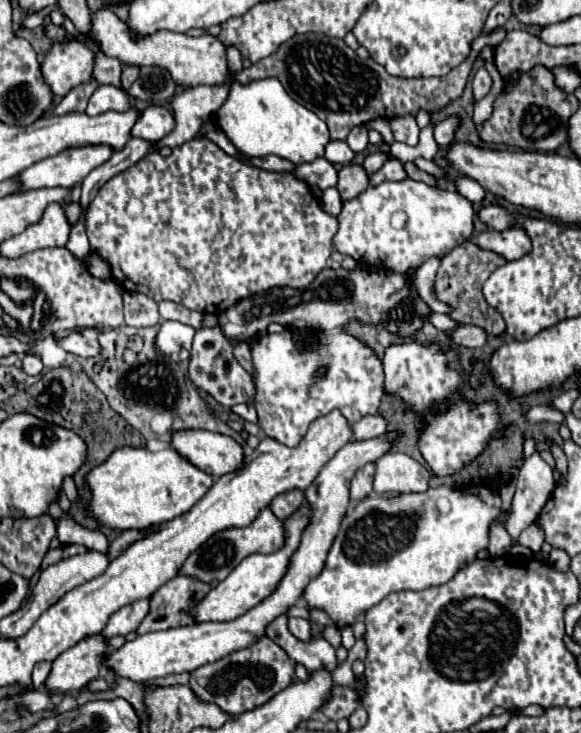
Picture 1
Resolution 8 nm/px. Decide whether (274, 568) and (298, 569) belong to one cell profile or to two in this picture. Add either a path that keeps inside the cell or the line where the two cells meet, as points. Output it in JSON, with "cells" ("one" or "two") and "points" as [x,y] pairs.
{"cells":"two","points":[[258,604],[277,588],[281,579],[285,576],[290,558],[297,550],[297,547],[299,547],[303,530]]}

